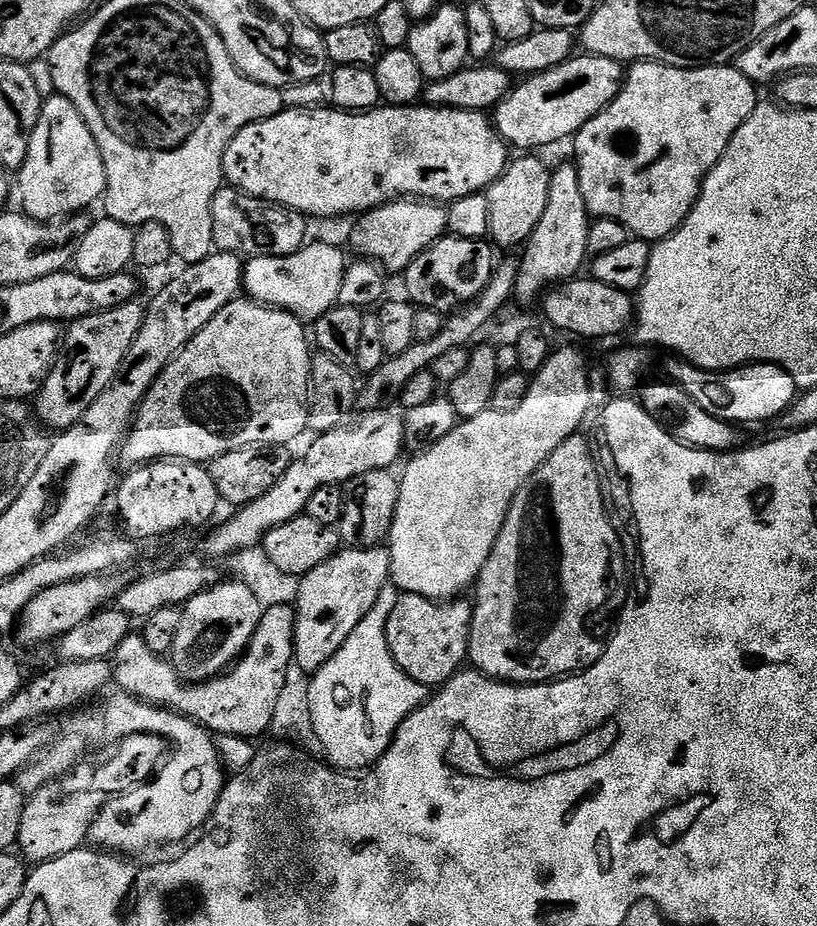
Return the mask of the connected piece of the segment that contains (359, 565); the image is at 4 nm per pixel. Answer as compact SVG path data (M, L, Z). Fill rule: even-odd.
M387 547L349 548L337 551L322 566L314 566L304 576L299 577L300 589L296 592L296 633L294 646L296 655L294 664L297 669L314 674L354 634L354 626L370 614L374 602L378 602L378 594L390 582L392 575L392 558Z

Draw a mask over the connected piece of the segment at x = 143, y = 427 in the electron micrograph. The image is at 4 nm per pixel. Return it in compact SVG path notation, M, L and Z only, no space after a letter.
M237 298L231 300L228 305L223 308L218 314L214 314L214 318L209 324L203 328L197 336L194 337L192 341L190 341L182 351L176 355L176 359L172 361L171 364L168 365L168 368L161 374L160 377L154 382L154 386L149 392L146 394L146 398L140 404L140 407L136 409L136 415L134 417L134 423L129 427L125 437L123 444L120 445L118 449L118 460L120 460L125 465L123 466L125 469L131 470L141 464L151 464L153 460L189 460L191 464L203 464L207 465L209 462L217 460L219 456L222 454L230 454L230 450L242 450L246 446L254 446L255 444L278 444L281 446L291 445L291 440L296 440L299 438L303 432L306 432L308 428L308 378L312 375L312 357L313 353L311 351L308 352L308 344L310 348L310 336L304 333L305 325L300 321L296 316L291 316L289 312L283 312L281 308L270 308L266 304L257 304L247 298Z

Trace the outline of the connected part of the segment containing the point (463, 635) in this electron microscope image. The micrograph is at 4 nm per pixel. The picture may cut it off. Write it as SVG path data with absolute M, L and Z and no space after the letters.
M400 593L387 616L387 646L396 664L408 677L424 687L443 687L467 661L473 605L463 600L458 598L441 602L422 595Z

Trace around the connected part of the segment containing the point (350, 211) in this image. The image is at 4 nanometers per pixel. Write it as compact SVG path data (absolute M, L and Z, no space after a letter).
M332 106L318 108L289 108L279 112L274 118L266 118L262 122L254 122L246 126L230 142L224 155L224 178L231 187L293 208L309 218L315 216L352 216L381 208L383 204L391 204L401 198L419 198L425 202L439 202L447 206L458 198L466 198L475 192L484 192L494 181L507 170L510 163L509 145L496 130L496 125L485 113L454 110L453 108L433 108L431 106L377 106L370 112L341 112Z

